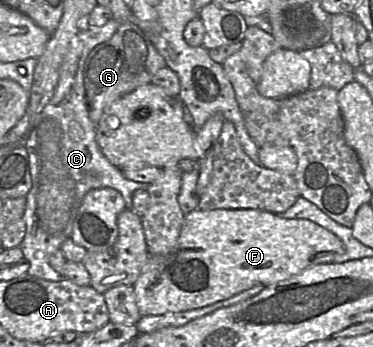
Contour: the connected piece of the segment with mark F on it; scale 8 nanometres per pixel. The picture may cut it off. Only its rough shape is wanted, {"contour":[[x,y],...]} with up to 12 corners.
{"contour":[[195,209],[140,314],[208,306],[345,251],[308,219]]}

